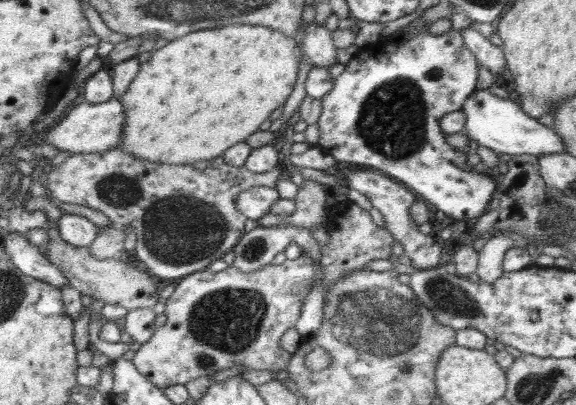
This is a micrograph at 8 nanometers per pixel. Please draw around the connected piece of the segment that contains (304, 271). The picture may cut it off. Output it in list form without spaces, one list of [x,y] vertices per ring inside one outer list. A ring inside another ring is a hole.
[[[301,255],[296,259],[286,260],[282,264],[262,266],[260,269],[248,273],[240,271],[237,267],[228,266],[226,269],[223,269],[218,273],[212,273],[210,270],[204,269],[186,275],[186,277],[178,281],[173,294],[170,295],[168,299],[164,300],[164,315],[166,315],[166,323],[158,327],[158,329],[152,334],[152,337],[150,337],[146,343],[141,345],[131,362],[145,379],[148,379],[153,385],[156,385],[160,389],[169,386],[185,385],[194,379],[211,376],[216,372],[230,369],[235,365],[243,365],[248,368],[248,370],[272,372],[276,377],[278,372],[287,370],[291,358],[291,355],[280,346],[280,337],[282,337],[288,329],[292,329],[292,327],[294,328],[294,325],[296,325],[296,321],[298,321],[298,317],[300,317],[302,303],[304,303],[306,296],[310,293],[310,290],[313,287],[313,283],[315,283],[317,270],[318,262],[313,261],[310,255]]]

